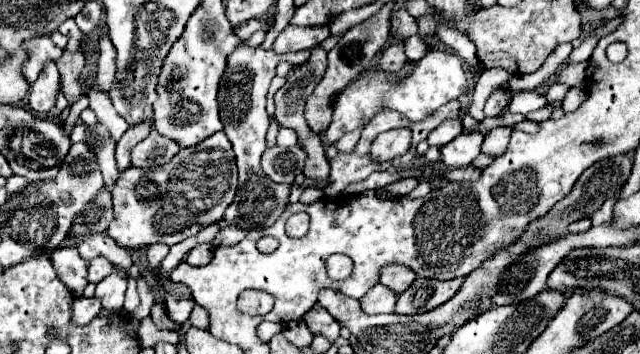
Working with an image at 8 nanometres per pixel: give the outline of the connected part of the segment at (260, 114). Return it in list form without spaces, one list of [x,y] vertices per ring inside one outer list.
[[[241,42],[229,56],[227,56],[227,68],[219,82],[219,114],[223,122],[223,130],[233,144],[237,166],[239,166],[239,192],[233,200],[233,204],[227,208],[223,220],[227,220],[233,226],[239,226],[243,230],[257,230],[267,228],[277,222],[277,218],[283,214],[289,190],[287,184],[275,184],[267,176],[261,174],[261,154],[265,150],[265,134],[269,128],[269,114],[265,112],[265,96],[267,88],[275,76],[275,66],[281,62],[281,56],[273,50],[265,50],[263,46],[247,46]]]

